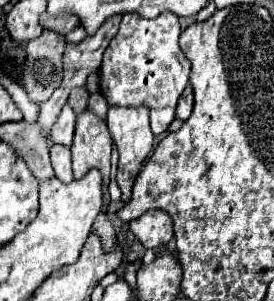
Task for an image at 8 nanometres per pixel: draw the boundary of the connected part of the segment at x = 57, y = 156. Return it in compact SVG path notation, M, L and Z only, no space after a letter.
M53 145L51 147L51 163L55 169L55 177L63 183L71 183L73 181L73 171L71 171L71 149L69 147L61 147L61 145Z

